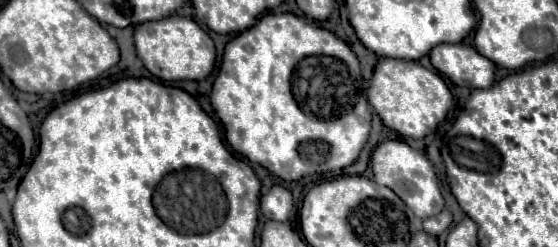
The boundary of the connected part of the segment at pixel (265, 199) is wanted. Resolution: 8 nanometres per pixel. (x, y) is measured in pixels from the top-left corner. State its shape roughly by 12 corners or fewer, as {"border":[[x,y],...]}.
{"border":[[272,186],[260,198],[266,218],[286,222],[292,210],[292,194]]}

